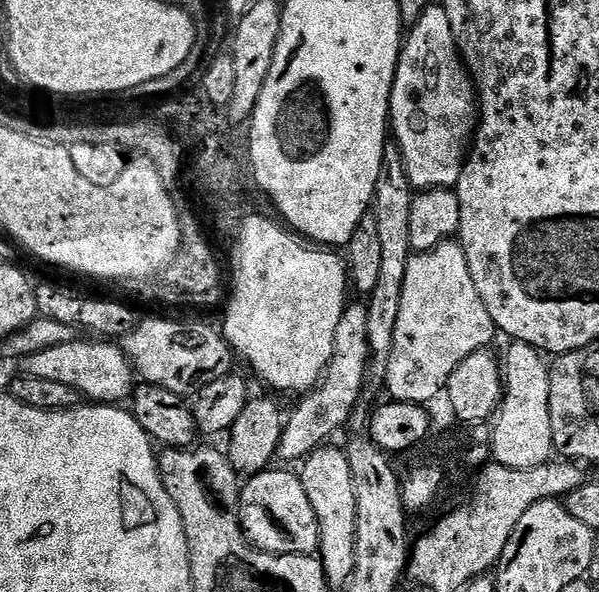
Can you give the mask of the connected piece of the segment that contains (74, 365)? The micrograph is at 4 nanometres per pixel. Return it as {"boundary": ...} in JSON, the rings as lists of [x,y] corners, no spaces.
{"boundary":[[[78,339],[63,343],[60,347],[47,347],[35,355],[24,358],[25,373],[39,379],[51,379],[54,383],[64,383],[75,387],[82,398],[93,403],[121,403],[130,396],[135,388],[135,370],[124,348],[109,339]]]}

